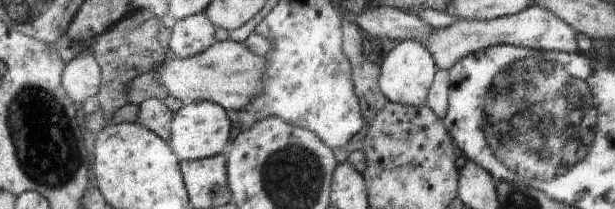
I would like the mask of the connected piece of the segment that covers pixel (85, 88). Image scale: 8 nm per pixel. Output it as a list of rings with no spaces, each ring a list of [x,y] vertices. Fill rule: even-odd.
[[[86,45],[86,49],[88,51],[71,59],[72,67],[68,67],[68,75],[64,75],[64,87],[68,87],[68,95],[72,95],[76,103],[94,98],[101,82],[101,69],[92,52],[92,45]]]

